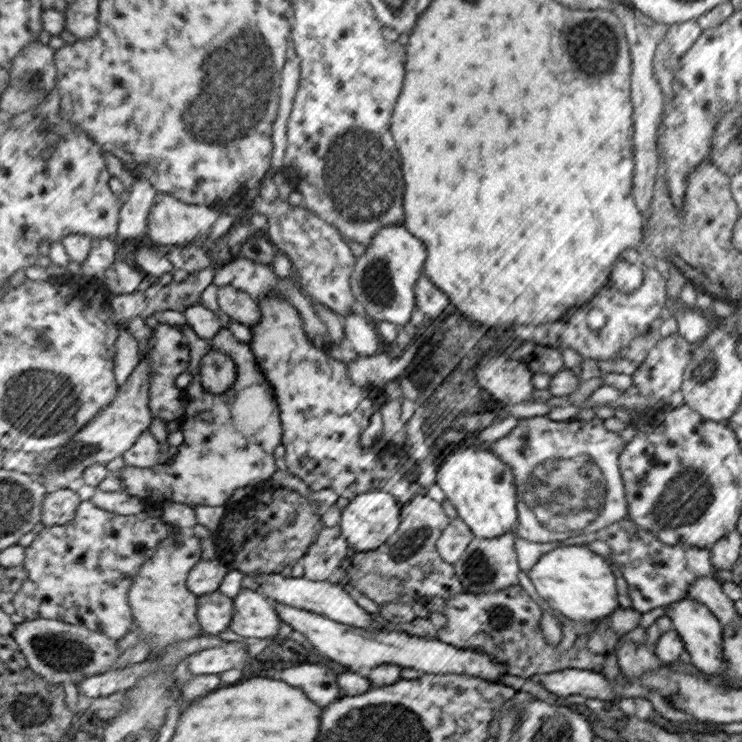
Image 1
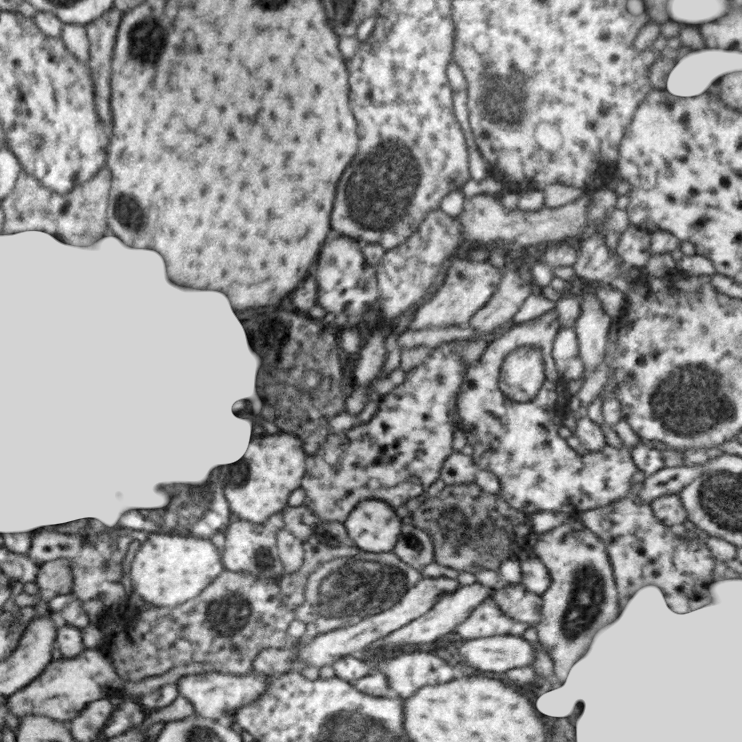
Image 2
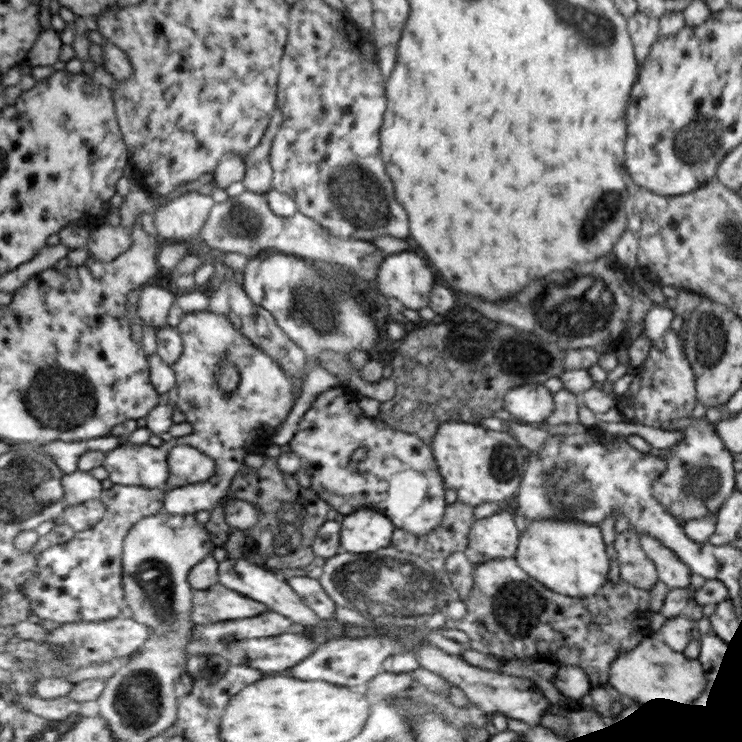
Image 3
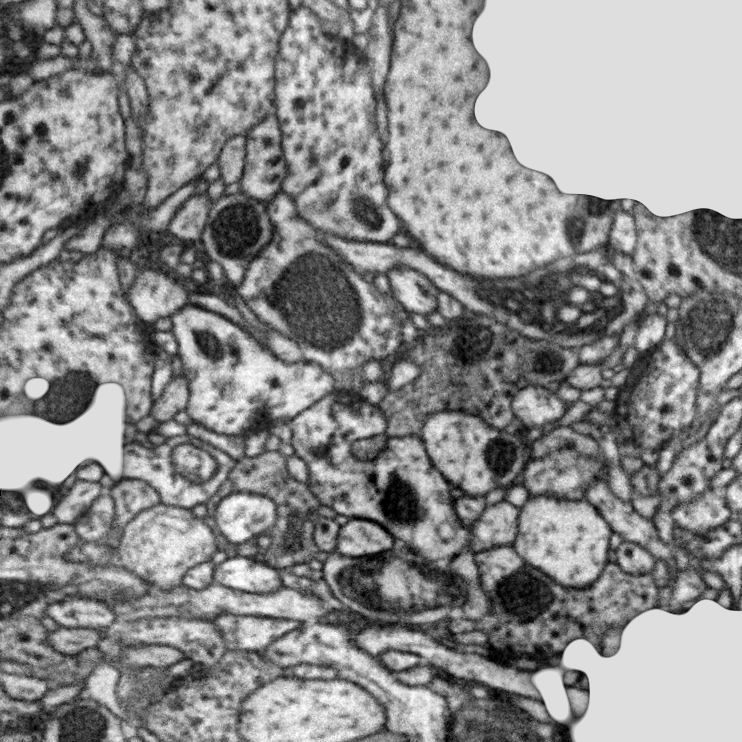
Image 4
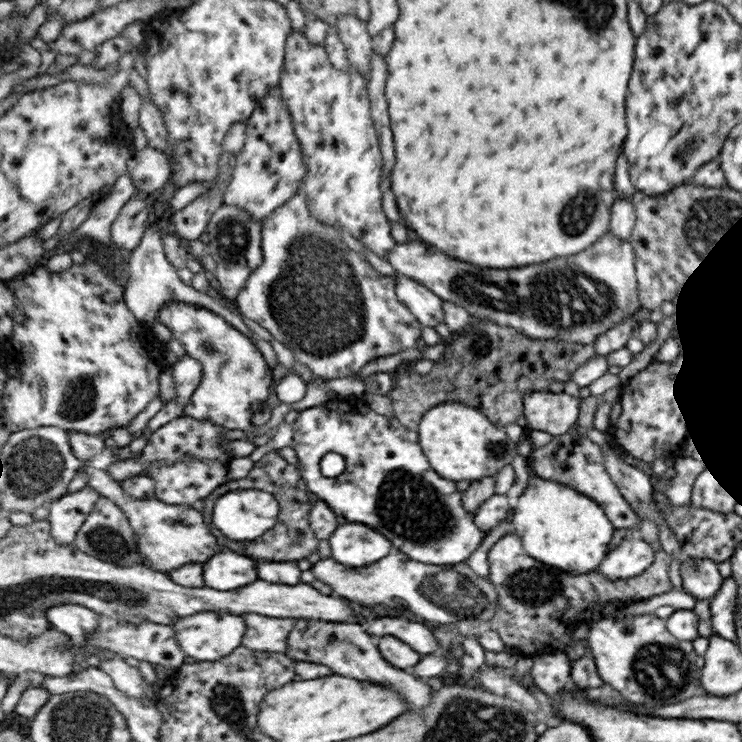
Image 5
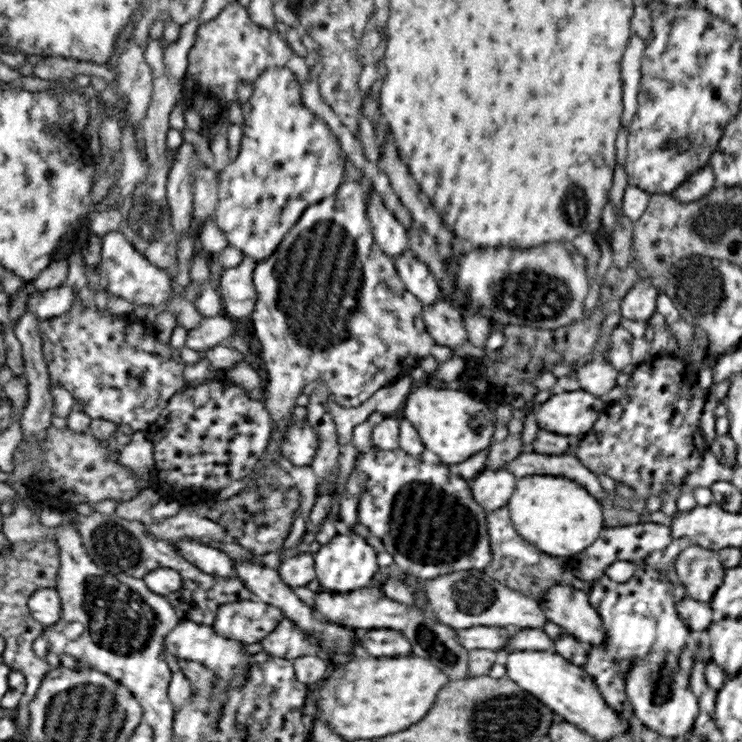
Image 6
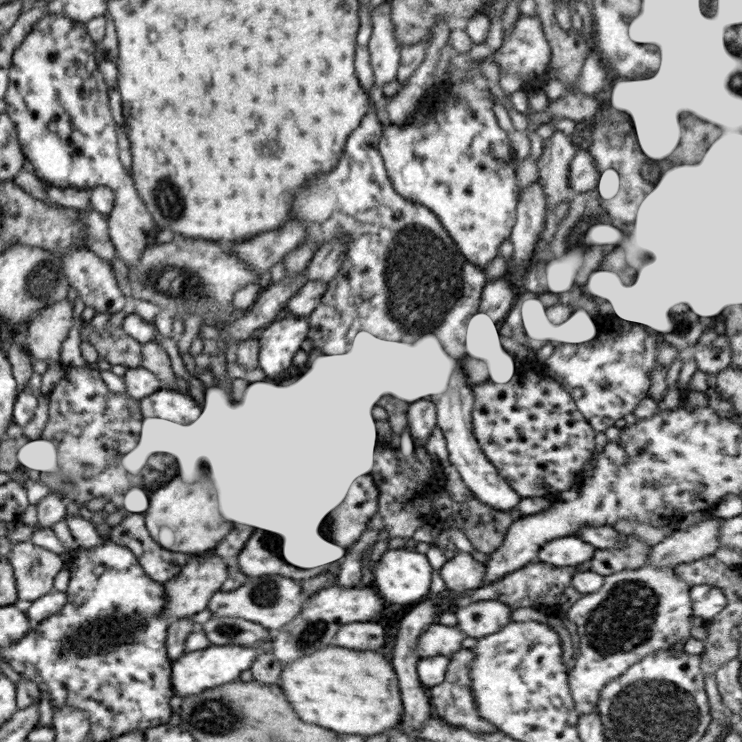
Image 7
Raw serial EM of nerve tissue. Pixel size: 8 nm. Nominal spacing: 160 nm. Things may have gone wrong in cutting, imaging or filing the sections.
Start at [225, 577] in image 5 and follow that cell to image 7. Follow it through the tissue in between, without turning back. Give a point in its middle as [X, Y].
[568, 551]

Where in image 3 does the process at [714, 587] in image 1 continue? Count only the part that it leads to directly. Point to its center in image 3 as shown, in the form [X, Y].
[671, 571]

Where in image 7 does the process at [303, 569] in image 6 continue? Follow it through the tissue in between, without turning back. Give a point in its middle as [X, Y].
[461, 574]

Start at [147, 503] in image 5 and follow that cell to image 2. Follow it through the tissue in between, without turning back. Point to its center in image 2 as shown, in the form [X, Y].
[579, 609]

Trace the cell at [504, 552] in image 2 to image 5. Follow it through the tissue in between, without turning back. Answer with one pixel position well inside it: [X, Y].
[293, 540]

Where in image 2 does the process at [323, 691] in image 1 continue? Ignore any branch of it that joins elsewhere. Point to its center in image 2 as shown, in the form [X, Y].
[405, 672]

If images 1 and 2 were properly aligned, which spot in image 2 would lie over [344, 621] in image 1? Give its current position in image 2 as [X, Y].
[397, 621]

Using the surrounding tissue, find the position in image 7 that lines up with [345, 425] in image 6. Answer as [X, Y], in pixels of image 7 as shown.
[396, 425]

